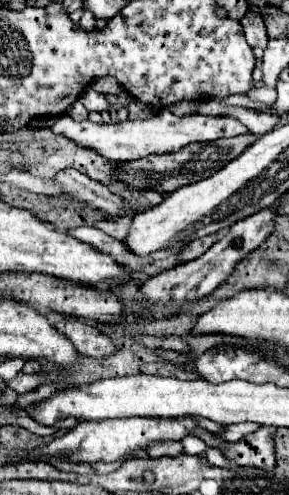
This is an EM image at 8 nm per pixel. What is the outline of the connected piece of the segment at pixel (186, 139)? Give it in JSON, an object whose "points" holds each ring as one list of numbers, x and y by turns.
{"points":[[162,109,160,115,154,115,150,119,134,119,134,121,128,119,122,123,102,123,102,125,92,123,88,119,76,121,70,115,60,115,56,117,56,123,50,127,50,131,74,141,80,147,92,149,110,161,142,159,150,153,178,151,180,147,194,143,194,141,214,141,222,137,236,137,236,135,248,133,246,125,242,125,236,117,206,117,206,115,176,117,168,109]]}

